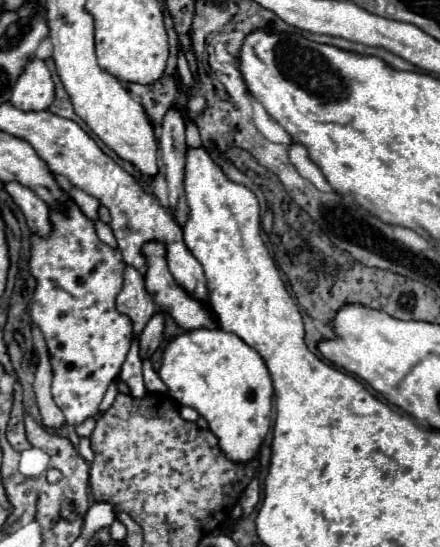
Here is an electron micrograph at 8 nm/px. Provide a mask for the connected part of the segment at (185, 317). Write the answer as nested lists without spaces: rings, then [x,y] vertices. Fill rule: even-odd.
[[[148,241],[148,243],[144,243],[142,255],[146,257],[146,275],[144,275],[146,291],[152,293],[154,303],[162,311],[168,311],[168,315],[180,327],[184,327],[184,329],[200,329],[200,327],[214,329],[214,327],[218,327],[218,323],[210,319],[210,311],[202,303],[196,303],[196,299],[192,299],[190,295],[184,295],[184,289],[172,279],[172,273],[168,271],[168,263],[166,263],[166,247],[164,247],[164,243],[160,243],[160,241]]]

